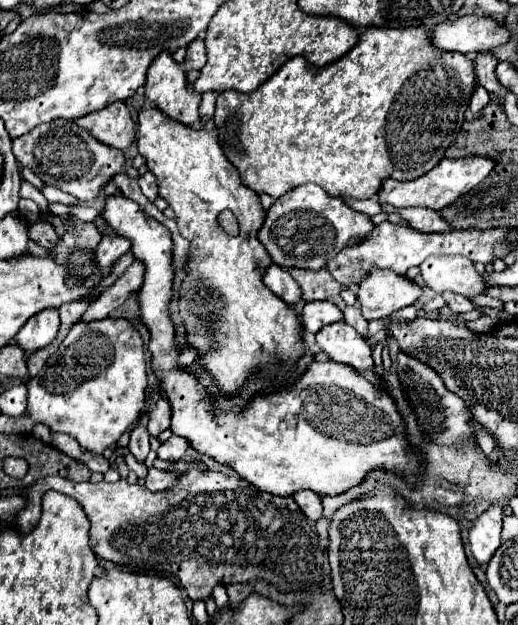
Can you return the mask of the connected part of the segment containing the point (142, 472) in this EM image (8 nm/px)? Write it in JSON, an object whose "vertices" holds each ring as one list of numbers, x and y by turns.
{"vertices":[[130,452,124,456,126,458,126,464,128,464,128,468,132,470,132,472,136,472,138,474,138,478,146,478,146,472,148,472,148,468,142,464,142,462,138,462]]}

